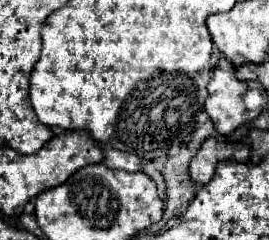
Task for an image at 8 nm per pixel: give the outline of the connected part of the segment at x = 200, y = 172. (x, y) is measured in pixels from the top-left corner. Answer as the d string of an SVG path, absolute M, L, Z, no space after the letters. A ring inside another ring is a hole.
M208 137L198 153L194 155L194 159L190 161L190 177L194 183L208 183L214 175L216 163L222 159L230 159L234 153L234 145L228 141L220 141L214 137Z

